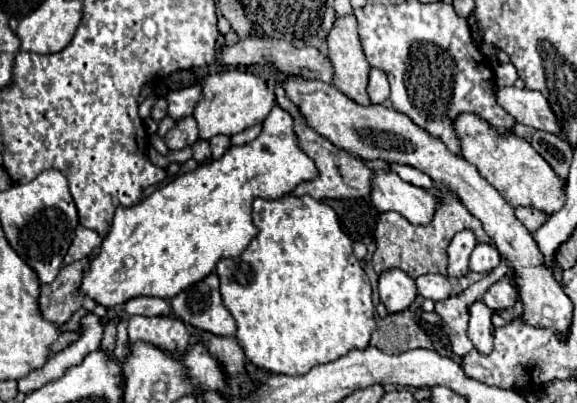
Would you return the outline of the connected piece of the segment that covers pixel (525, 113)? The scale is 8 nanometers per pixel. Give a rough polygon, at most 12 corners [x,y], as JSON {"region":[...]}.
{"region":[[496,86],[498,104],[518,124],[560,134],[536,90]]}

